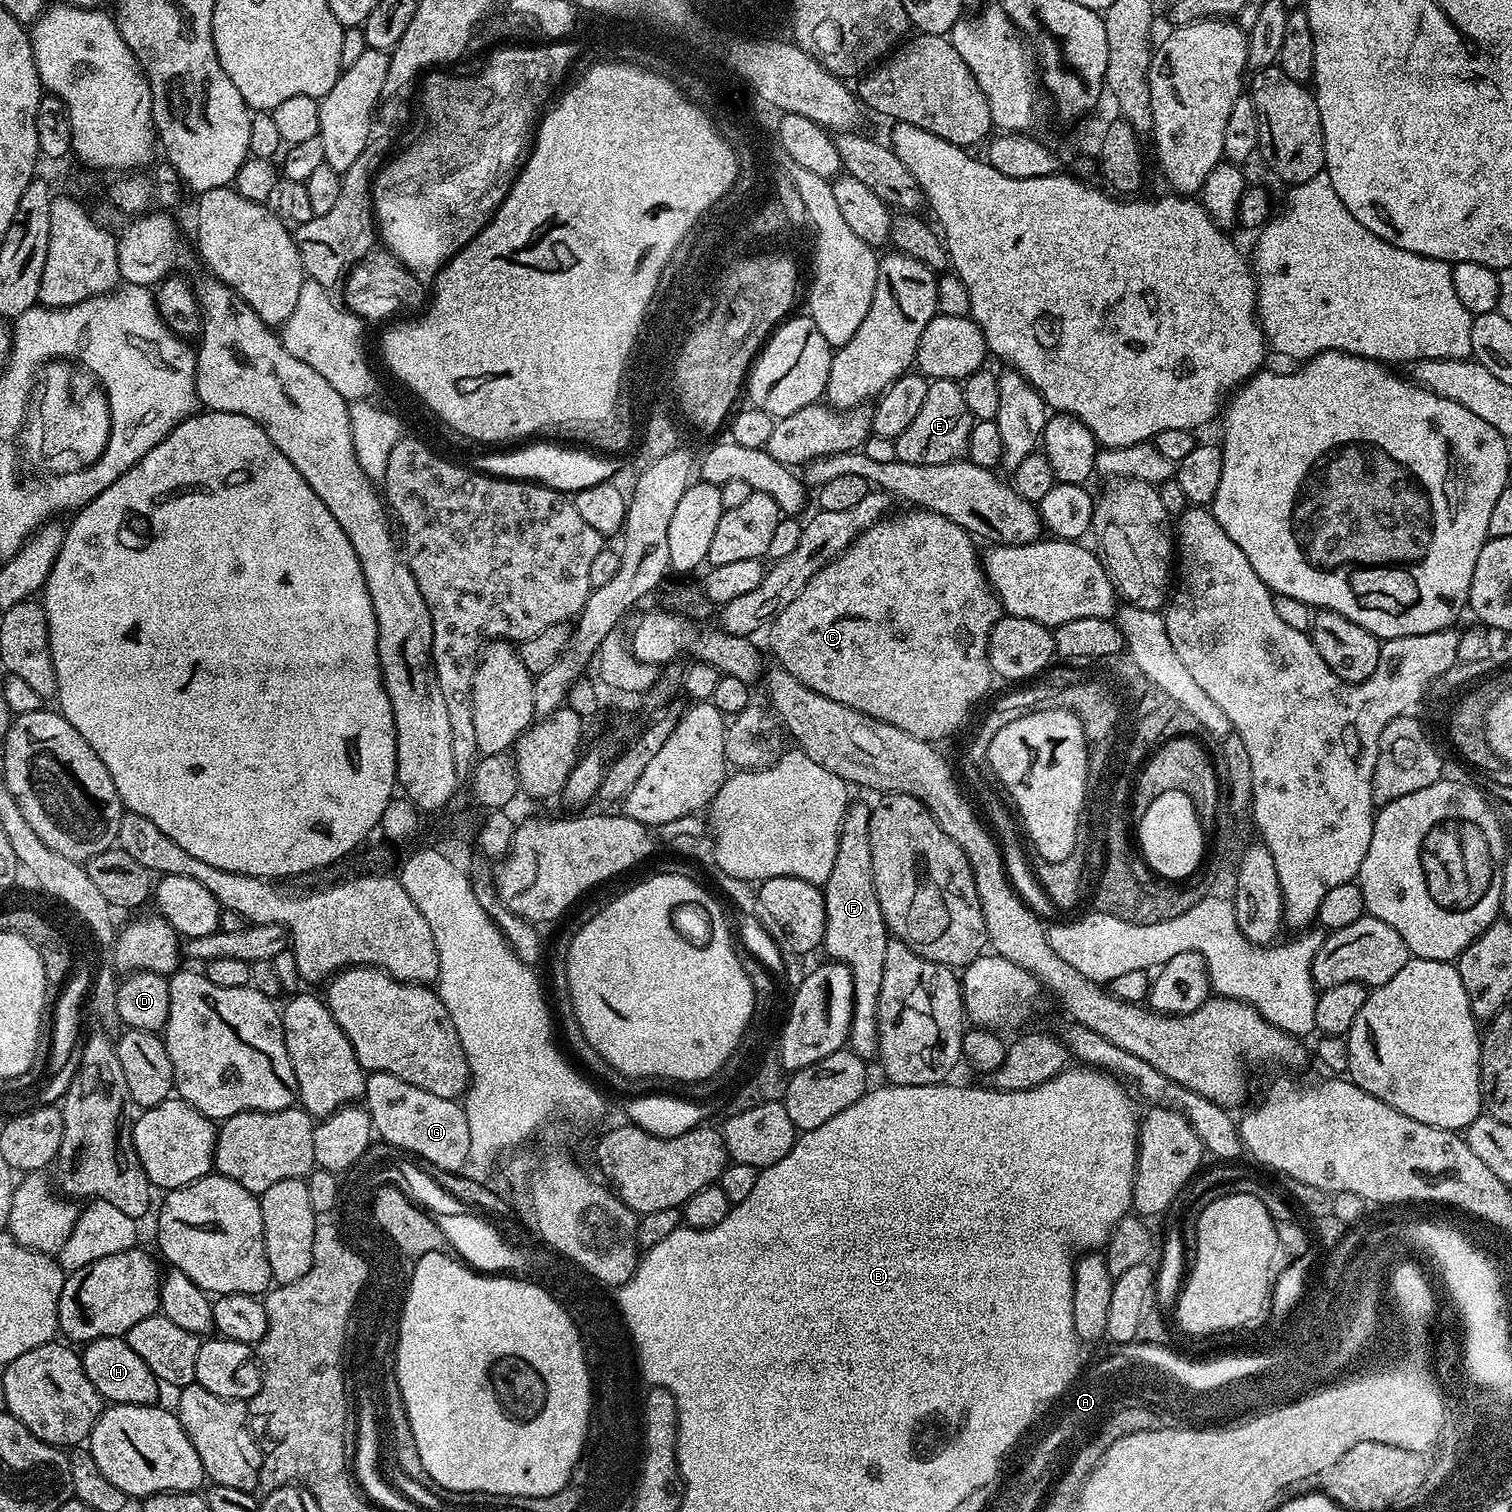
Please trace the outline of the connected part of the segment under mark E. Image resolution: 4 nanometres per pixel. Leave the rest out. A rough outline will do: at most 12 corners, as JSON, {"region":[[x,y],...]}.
{"region":[[932,380],[896,459],[948,464],[974,423],[963,387]]}

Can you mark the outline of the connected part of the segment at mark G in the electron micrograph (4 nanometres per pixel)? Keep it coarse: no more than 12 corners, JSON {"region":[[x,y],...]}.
{"region":[[365,1079],[375,1135],[442,1170],[468,1164],[463,1103]]}

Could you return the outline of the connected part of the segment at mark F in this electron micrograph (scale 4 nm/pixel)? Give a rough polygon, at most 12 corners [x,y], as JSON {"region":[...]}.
{"region":[[853,799],[822,886],[822,952],[854,982],[851,1051],[878,1053],[890,939],[874,890],[873,805]]}

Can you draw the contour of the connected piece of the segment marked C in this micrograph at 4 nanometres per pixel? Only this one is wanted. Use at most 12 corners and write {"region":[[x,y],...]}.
{"region":[[889,515],[767,629],[802,686],[940,742],[988,692],[971,532]]}

